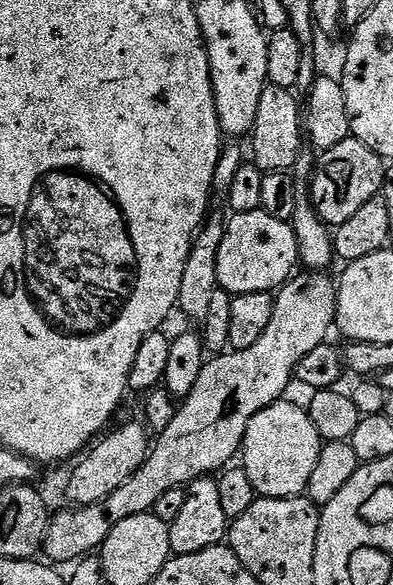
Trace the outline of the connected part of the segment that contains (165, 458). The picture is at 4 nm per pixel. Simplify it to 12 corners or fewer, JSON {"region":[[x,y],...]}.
{"region":[[296,273],[257,344],[204,361],[141,468],[50,515],[74,564],[118,522],[236,461],[257,412],[328,341],[337,286]]}

